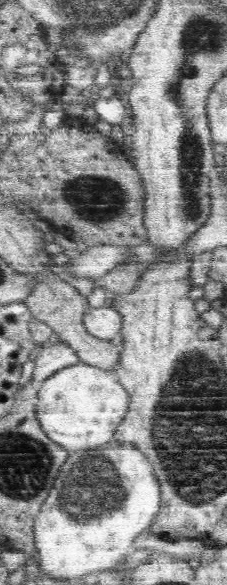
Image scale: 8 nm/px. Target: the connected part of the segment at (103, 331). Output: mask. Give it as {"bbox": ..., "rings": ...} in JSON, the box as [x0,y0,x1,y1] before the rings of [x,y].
{"bbox":[83,307,122,341],"rings":[[[89,307],[83,314],[86,331],[100,340],[116,341],[122,331],[122,315],[114,307]]]}

